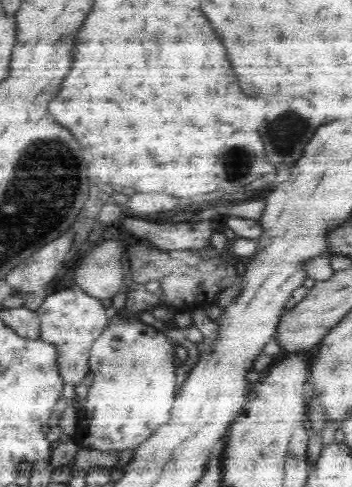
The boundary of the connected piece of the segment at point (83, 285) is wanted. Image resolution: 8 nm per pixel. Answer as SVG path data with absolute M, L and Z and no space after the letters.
M119 237L105 240L87 255L87 259L81 261L75 271L75 284L87 295L99 300L112 299L125 290L121 265L125 251L123 242Z

